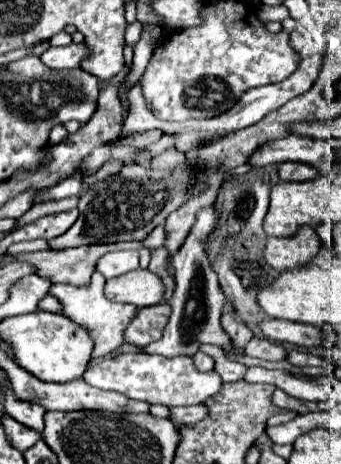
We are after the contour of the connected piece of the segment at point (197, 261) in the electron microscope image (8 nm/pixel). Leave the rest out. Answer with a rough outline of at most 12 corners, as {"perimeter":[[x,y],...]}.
{"perimeter":[[216,207],[200,209],[172,257],[176,291],[164,357],[210,343],[238,357],[220,325],[226,303],[206,247]]}

